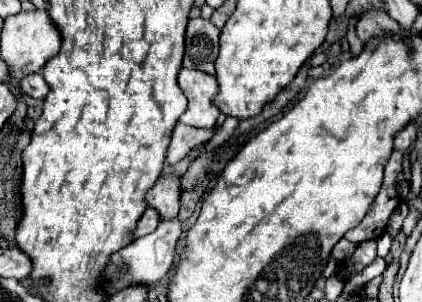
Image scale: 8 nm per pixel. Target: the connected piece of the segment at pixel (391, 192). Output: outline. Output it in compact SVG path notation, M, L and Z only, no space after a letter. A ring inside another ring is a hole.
M394 151L390 155L390 161L384 167L384 183L382 183L380 193L376 195L376 199L374 199L370 211L366 213L364 221L358 227L350 229L344 235L344 239L352 241L352 243L362 243L362 241L378 239L386 231L388 219L400 203L400 195L398 195L398 189L396 189L396 177L402 171L402 157L404 155L400 151Z

